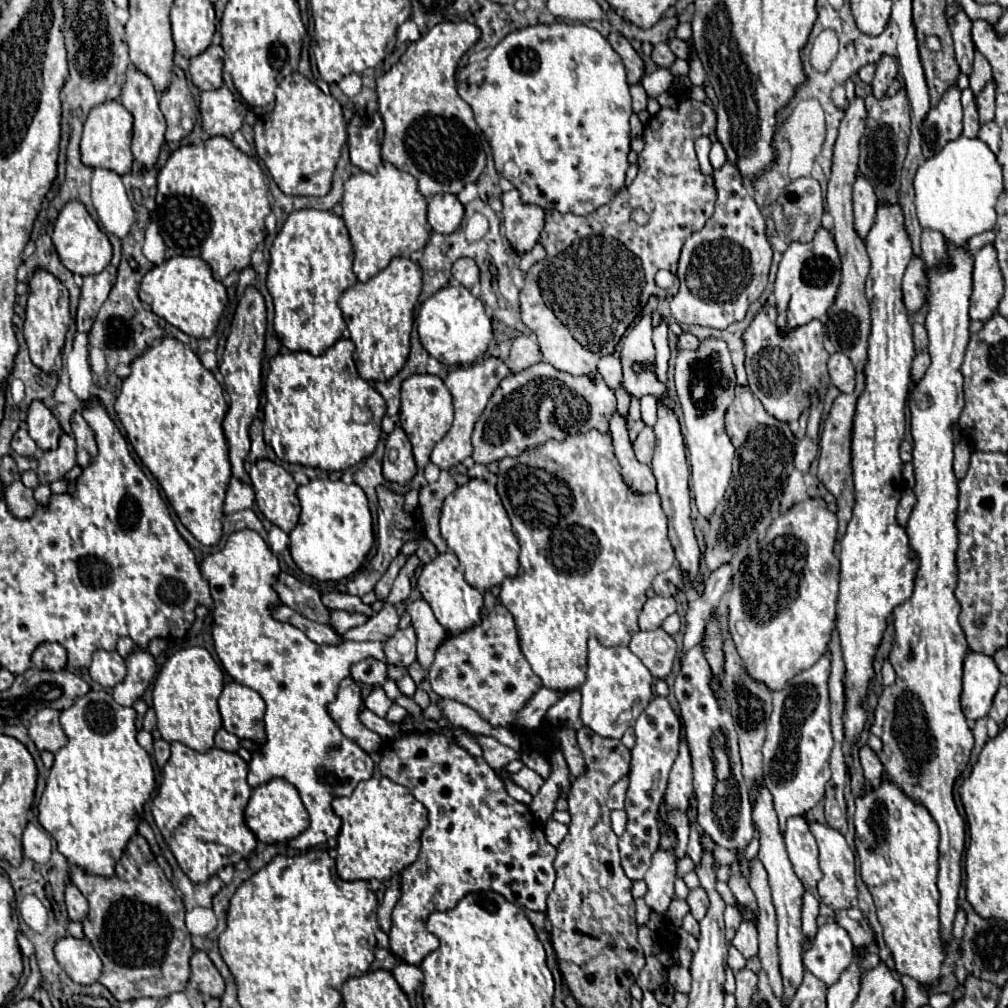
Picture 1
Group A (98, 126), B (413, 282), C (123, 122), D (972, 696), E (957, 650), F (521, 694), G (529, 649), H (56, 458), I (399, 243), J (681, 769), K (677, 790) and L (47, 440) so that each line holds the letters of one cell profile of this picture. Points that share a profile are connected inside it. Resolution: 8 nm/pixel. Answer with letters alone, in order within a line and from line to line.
A C
B
D
E
F
G
H
I
J K
L

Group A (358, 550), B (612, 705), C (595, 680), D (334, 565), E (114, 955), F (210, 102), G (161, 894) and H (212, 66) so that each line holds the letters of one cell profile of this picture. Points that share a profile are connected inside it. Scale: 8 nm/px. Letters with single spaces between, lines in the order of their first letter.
A D
B C
E G
F
H

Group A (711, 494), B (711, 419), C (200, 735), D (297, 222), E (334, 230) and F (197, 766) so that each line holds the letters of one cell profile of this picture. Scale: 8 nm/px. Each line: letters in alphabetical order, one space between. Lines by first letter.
A B
C
D E
F

